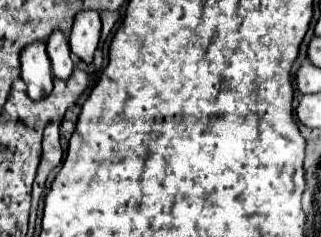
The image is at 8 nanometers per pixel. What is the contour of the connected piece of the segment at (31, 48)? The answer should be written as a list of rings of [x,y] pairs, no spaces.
[[[33,41],[21,51],[21,77],[31,99],[37,101],[49,95],[49,89],[53,89],[53,75],[45,41]]]

